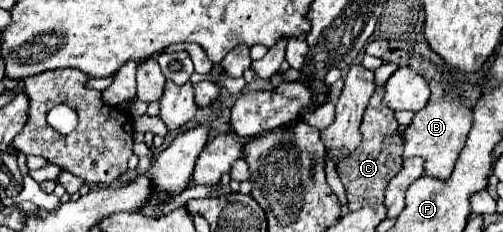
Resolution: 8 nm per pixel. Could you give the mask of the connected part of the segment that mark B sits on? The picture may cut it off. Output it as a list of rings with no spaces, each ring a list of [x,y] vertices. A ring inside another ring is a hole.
[[[437,100],[437,102],[429,102],[423,110],[419,110],[413,118],[413,122],[399,132],[401,140],[403,140],[403,160],[409,160],[413,156],[421,156],[423,158],[423,168],[425,174],[439,178],[439,180],[449,180],[457,156],[461,152],[461,146],[465,146],[465,138],[467,132],[471,130],[473,124],[473,116],[471,110],[461,102],[461,100]]]

